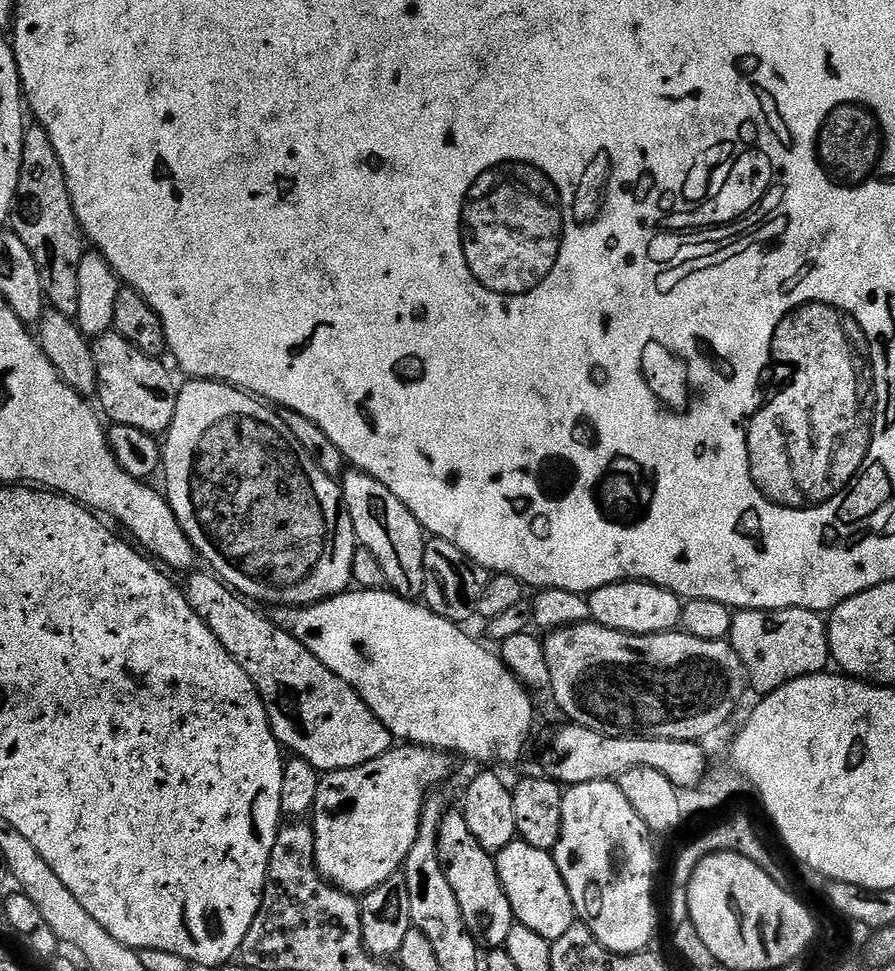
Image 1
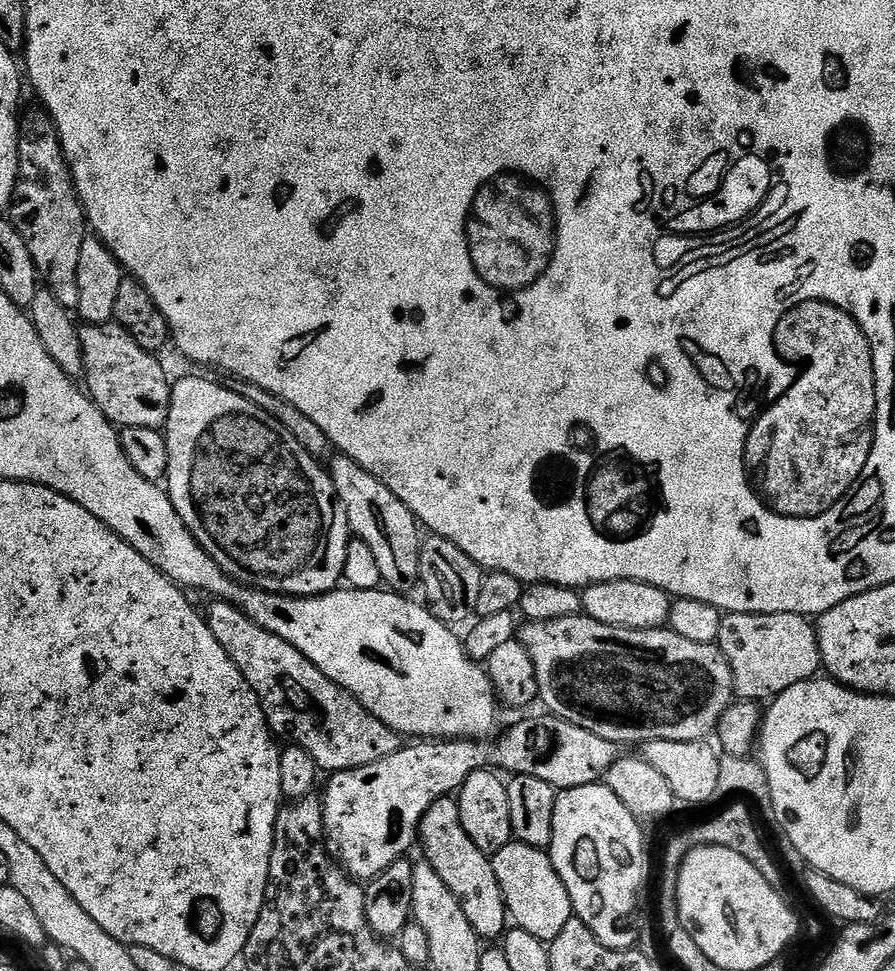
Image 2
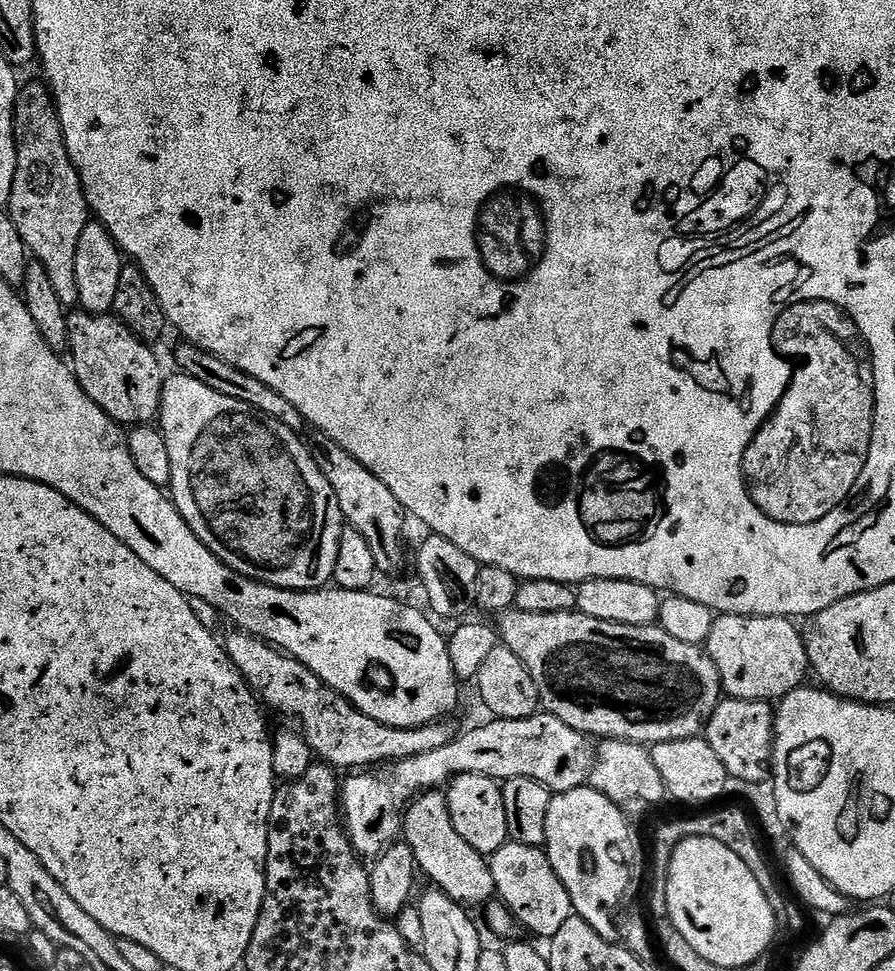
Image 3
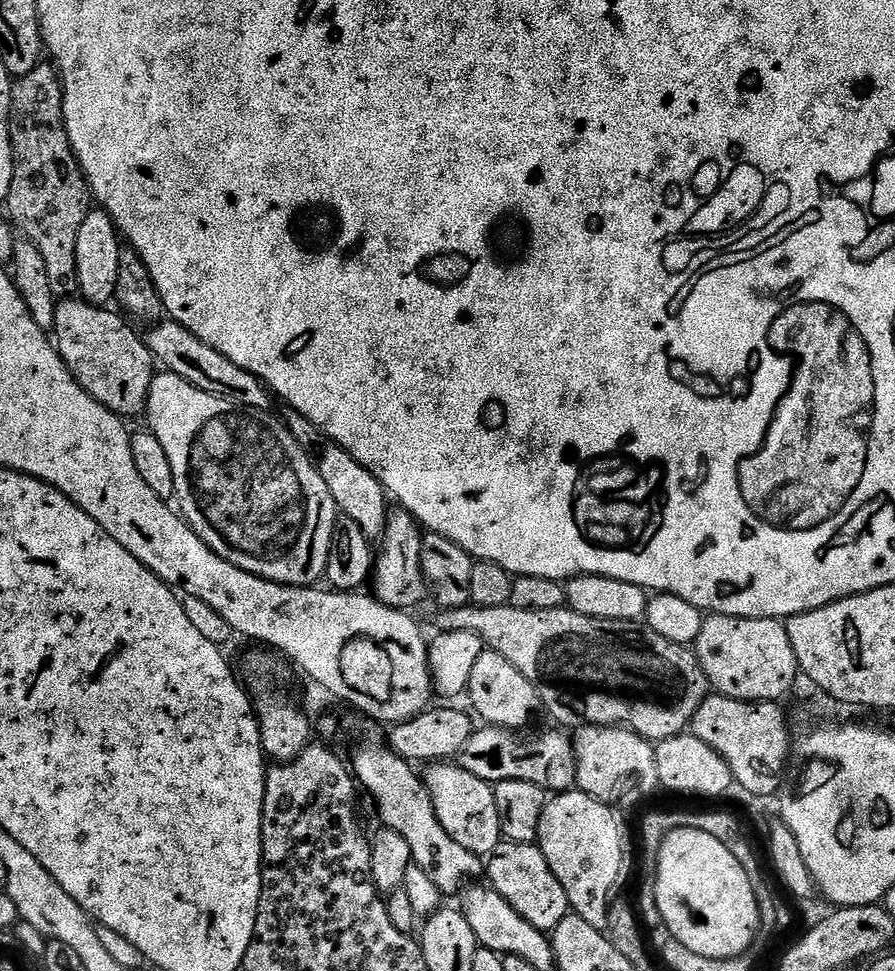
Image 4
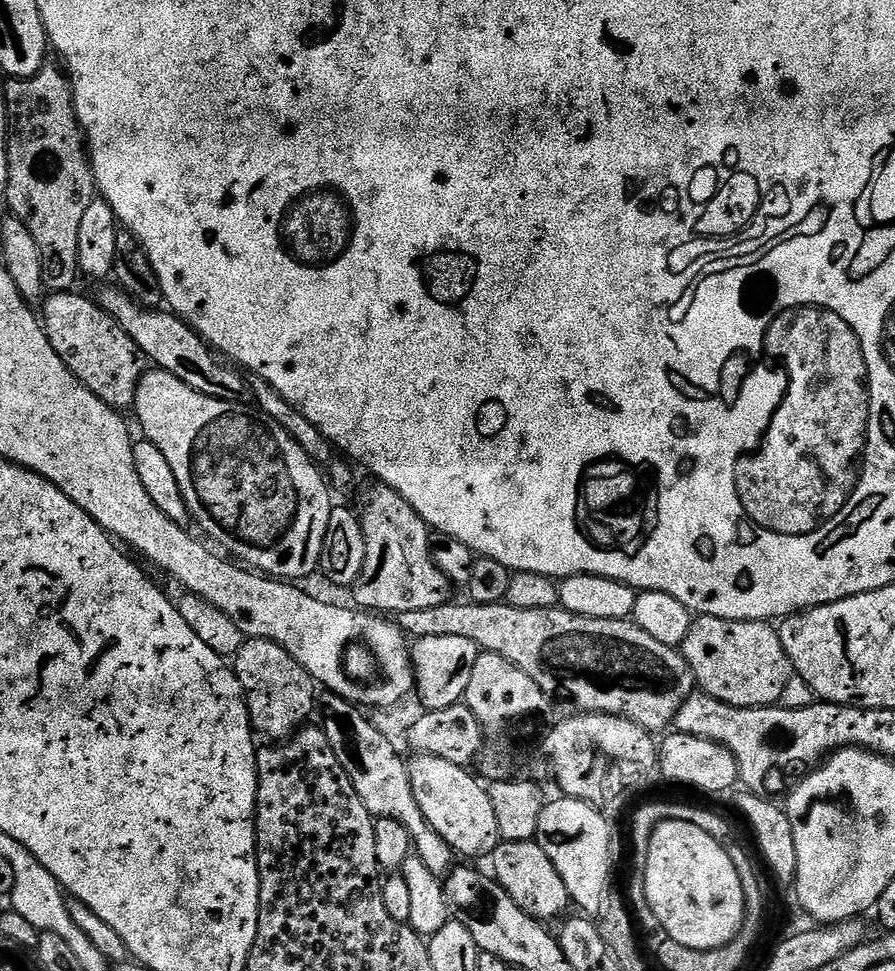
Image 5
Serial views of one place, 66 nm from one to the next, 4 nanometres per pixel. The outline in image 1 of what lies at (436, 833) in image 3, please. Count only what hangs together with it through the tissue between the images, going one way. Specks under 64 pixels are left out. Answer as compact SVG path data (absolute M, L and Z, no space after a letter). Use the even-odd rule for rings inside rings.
M460 810L445 811L436 841L440 865L446 874L446 882L450 882L450 890L454 890L454 898L458 898L458 906L462 910L468 933L481 949L503 949L514 921L510 910L510 898L506 898L506 890L502 890L493 853L484 849L478 838L470 834L470 826L466 826L466 818Z

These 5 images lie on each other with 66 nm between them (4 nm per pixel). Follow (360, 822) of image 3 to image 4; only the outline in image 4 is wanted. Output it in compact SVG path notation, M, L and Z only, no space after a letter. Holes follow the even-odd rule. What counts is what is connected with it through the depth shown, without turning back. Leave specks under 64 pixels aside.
M480 726L460 751L458 763L470 774L489 782L521 780L552 794L569 791L576 783L573 741L560 732L532 732L514 728Z

